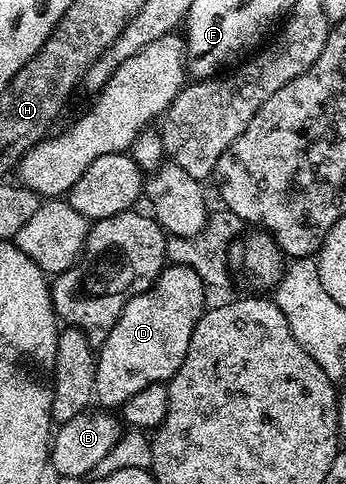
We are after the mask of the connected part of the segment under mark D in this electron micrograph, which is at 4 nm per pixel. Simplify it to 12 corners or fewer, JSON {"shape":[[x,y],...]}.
{"shape":[[164,265],[98,347],[94,397],[122,407],[181,368],[208,305]]}

